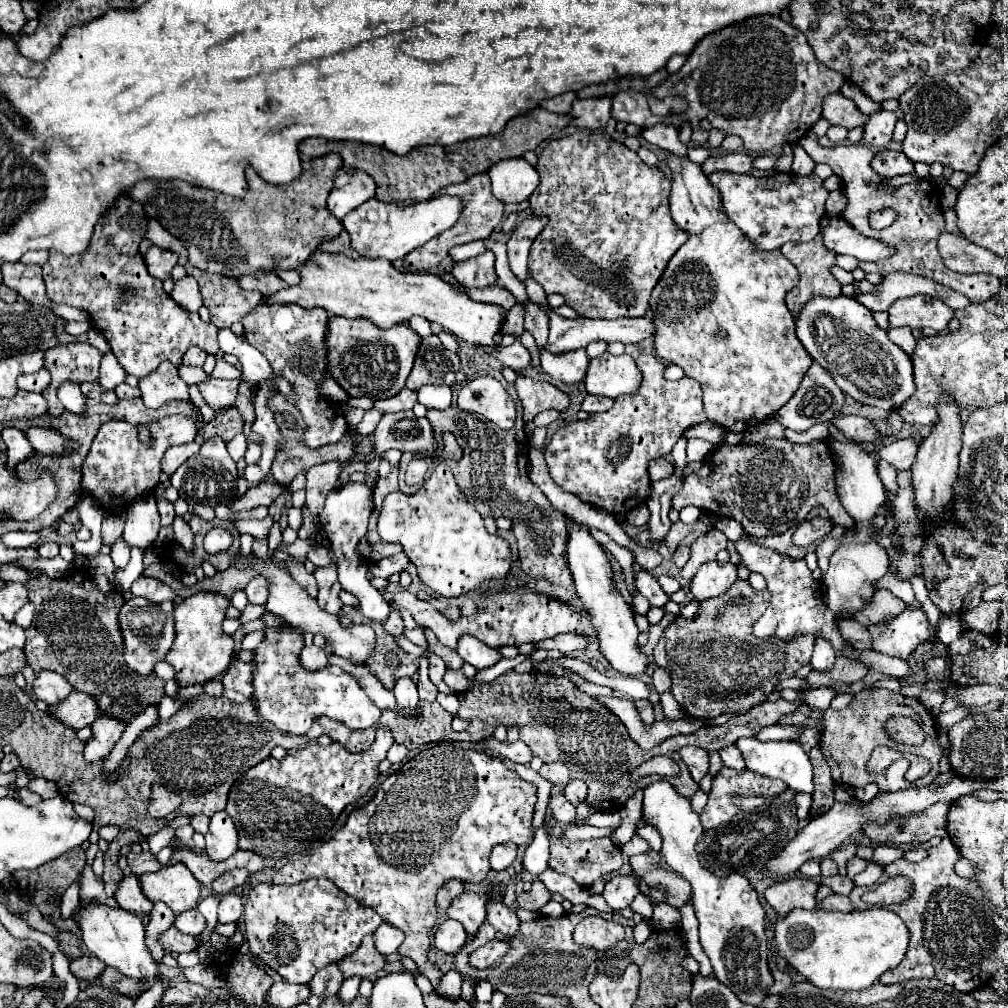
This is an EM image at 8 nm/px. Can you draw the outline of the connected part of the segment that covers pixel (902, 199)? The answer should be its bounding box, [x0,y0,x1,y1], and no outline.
[801,130,1001,304]

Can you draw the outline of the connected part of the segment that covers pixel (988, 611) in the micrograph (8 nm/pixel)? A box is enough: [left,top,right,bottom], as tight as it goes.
[961,602,999,632]

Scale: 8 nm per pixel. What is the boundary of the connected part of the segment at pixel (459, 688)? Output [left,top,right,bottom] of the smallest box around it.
[443,670,471,694]

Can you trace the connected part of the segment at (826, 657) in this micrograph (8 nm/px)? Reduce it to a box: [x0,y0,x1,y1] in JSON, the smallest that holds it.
[811,640,835,672]

